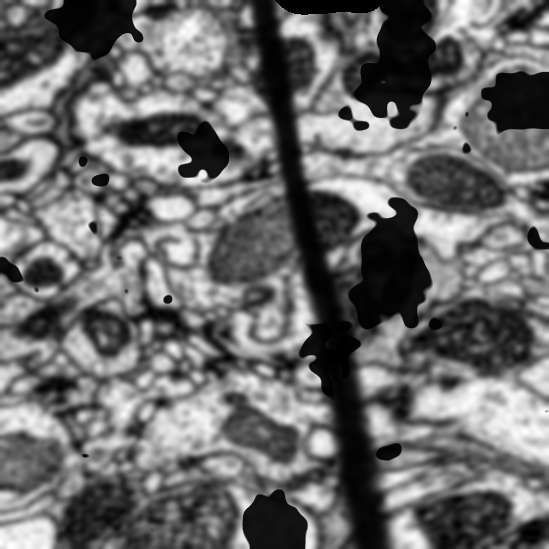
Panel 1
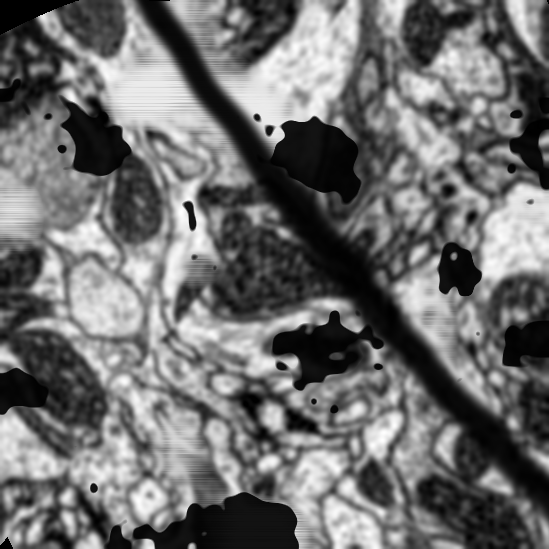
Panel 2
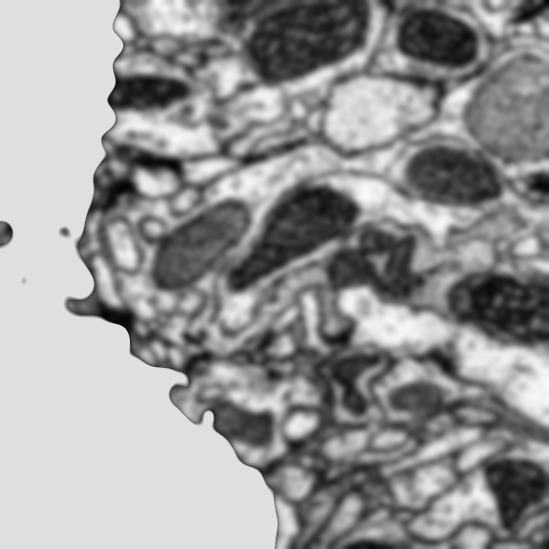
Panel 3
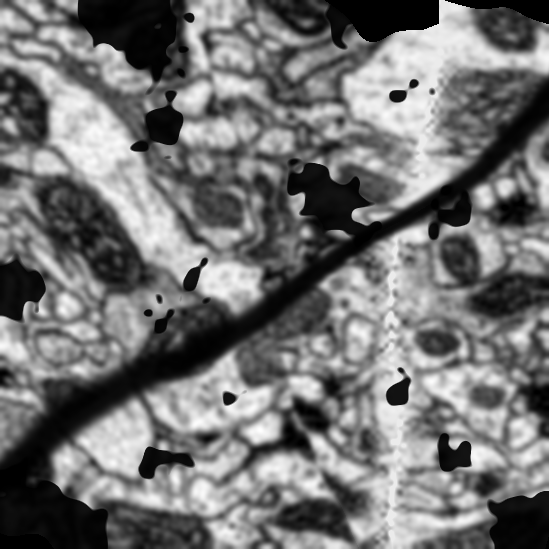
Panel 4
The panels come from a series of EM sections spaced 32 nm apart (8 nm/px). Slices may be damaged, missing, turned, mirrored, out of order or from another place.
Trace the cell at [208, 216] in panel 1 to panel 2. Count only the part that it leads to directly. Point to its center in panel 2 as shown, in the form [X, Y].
[284, 384]

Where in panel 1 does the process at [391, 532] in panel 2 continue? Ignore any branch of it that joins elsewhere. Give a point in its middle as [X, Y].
[1, 285]

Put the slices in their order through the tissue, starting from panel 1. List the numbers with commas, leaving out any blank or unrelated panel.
1, 3, 4, 2

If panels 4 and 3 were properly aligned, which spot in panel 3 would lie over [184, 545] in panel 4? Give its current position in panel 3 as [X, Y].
[276, 50]

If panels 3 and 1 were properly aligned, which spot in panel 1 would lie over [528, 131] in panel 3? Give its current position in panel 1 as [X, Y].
[527, 140]

